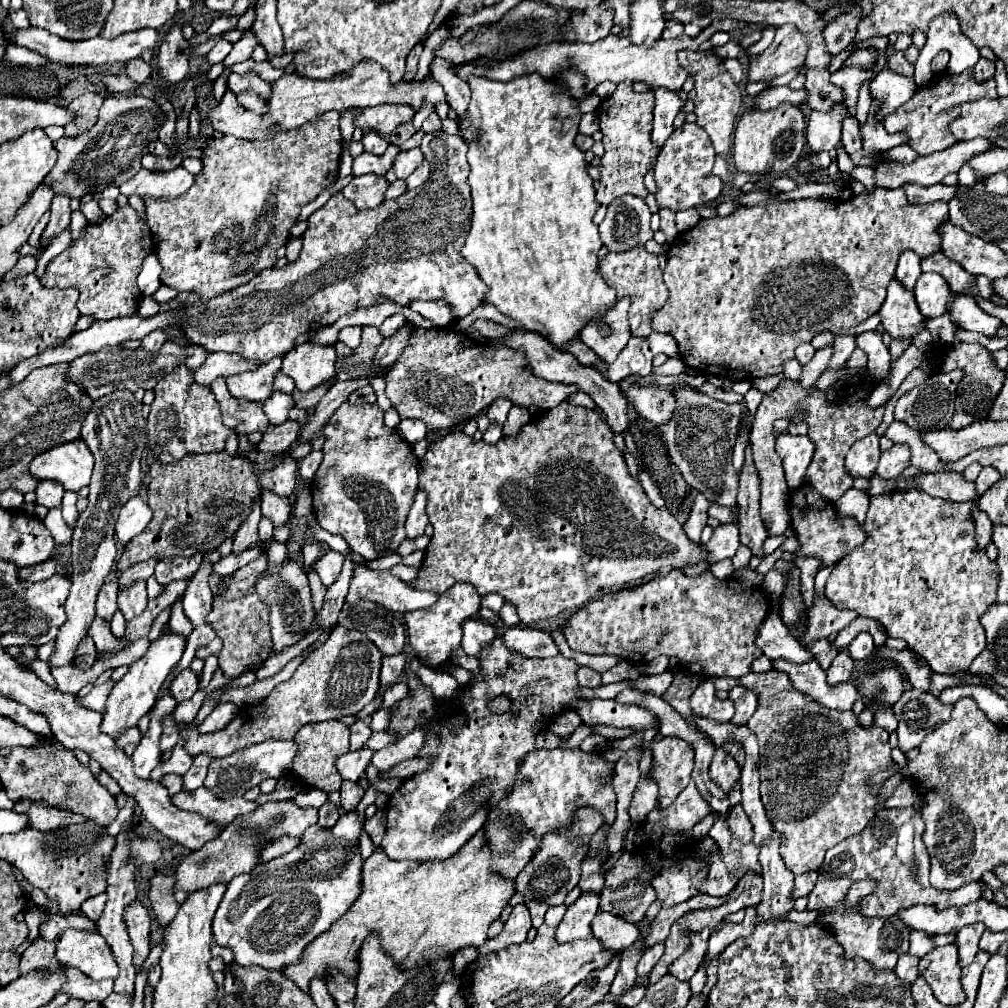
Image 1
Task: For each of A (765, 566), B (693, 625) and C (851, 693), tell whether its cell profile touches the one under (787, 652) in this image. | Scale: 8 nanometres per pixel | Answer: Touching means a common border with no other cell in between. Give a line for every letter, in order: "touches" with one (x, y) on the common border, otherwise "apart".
A: apart
B: touches (758, 633)
C: touches (792, 662)

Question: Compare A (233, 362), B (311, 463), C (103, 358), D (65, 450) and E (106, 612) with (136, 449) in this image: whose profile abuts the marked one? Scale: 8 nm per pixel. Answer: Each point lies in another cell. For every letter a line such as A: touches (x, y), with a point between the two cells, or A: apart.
A: apart
B: apart
C: touches (113, 392)
D: touches (93, 458)
E: touches (99, 591)

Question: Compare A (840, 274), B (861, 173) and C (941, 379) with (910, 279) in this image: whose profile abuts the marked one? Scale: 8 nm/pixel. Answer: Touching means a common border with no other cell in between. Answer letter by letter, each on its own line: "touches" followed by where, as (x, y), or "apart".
A: touches (899, 258)
B: apart
C: apart

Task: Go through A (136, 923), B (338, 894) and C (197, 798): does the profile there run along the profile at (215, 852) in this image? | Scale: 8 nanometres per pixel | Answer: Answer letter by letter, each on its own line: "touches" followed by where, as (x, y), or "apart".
A: apart
B: touches (242, 873)
C: touches (241, 817)

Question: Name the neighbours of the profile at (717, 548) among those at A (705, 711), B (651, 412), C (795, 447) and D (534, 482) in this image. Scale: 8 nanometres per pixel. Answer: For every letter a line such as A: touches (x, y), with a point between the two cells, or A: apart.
A: apart
B: apart
C: apart
D: touches (707, 554)

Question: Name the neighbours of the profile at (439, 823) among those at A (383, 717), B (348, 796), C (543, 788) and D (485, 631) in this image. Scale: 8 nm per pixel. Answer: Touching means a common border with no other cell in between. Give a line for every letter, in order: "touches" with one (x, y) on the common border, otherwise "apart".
A: touches (391, 718)
B: apart
C: touches (509, 788)
D: touches (489, 644)

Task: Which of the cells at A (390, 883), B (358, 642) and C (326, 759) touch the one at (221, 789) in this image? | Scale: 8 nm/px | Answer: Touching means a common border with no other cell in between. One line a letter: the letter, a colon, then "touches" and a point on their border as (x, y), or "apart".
A: apart
B: touches (254, 743)
C: touches (293, 756)

